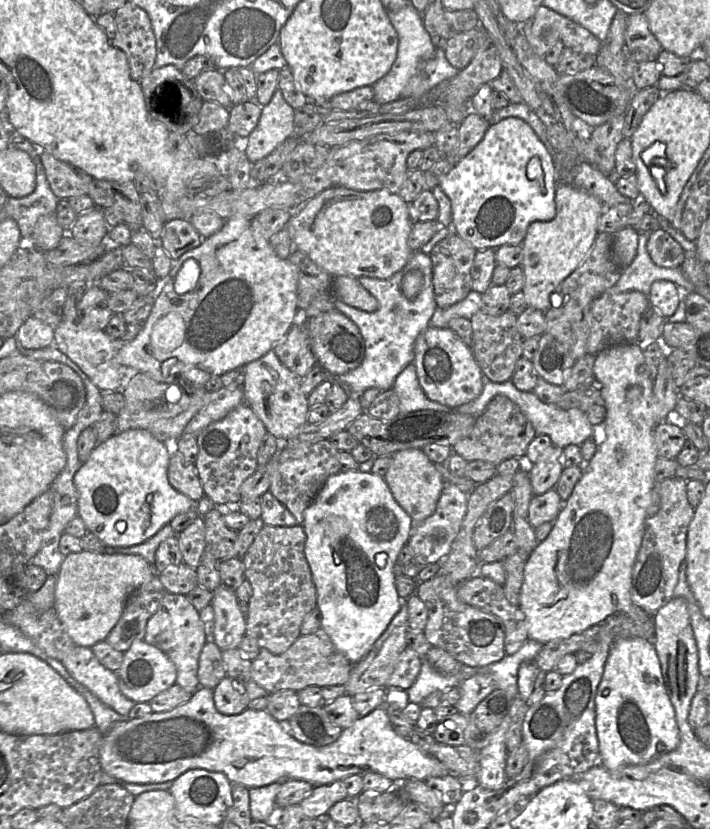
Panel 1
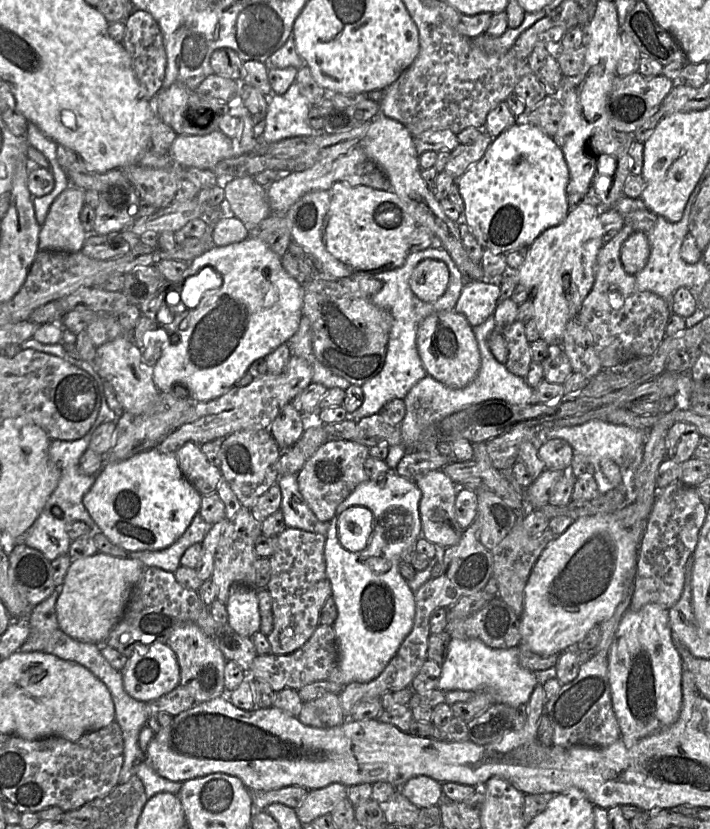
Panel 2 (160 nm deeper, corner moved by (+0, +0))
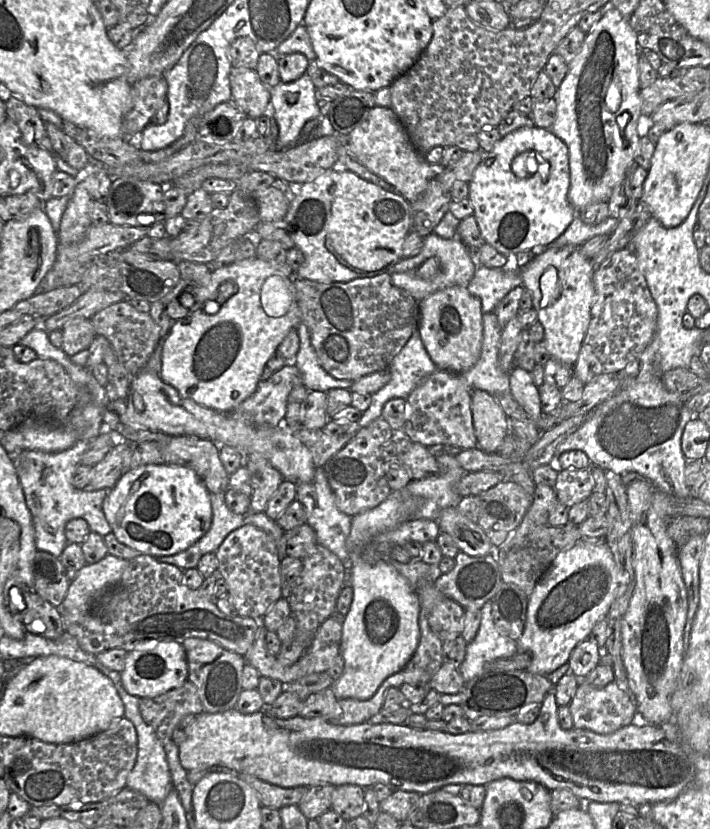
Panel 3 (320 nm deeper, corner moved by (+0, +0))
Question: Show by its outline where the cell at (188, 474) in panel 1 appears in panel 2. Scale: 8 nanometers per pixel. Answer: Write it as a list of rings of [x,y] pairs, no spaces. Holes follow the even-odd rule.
[[[187,442],[175,452],[175,456],[183,475],[202,496],[216,492],[222,479],[221,472],[207,460],[200,445]]]

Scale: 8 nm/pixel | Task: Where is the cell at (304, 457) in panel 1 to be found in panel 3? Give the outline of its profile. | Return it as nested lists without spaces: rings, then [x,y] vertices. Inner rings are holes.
[[[382,417],[369,425],[358,429],[353,439],[322,467],[328,483],[335,495],[337,508],[354,516],[372,509],[385,501],[392,493],[384,472],[384,461],[381,446],[392,439],[394,430]]]

